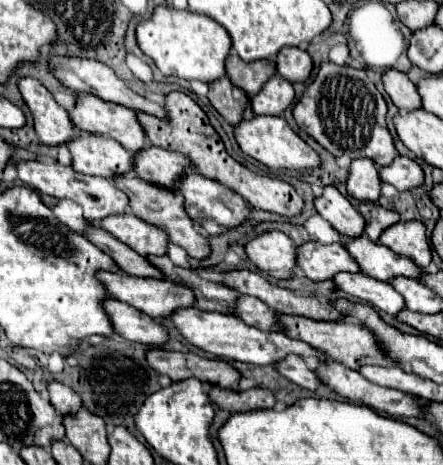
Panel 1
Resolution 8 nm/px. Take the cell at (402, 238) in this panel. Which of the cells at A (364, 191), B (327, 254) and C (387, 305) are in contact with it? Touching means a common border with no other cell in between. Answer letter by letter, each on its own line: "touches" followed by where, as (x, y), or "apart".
A: apart
B: apart
C: apart

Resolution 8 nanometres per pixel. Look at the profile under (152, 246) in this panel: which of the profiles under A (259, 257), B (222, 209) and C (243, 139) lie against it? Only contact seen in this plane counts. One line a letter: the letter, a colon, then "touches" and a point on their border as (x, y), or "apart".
A: apart
B: apart
C: apart

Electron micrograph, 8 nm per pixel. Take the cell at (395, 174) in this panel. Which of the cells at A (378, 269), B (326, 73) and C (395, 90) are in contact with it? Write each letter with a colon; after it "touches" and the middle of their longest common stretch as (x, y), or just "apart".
A: apart
B: touches (390, 162)
C: apart

